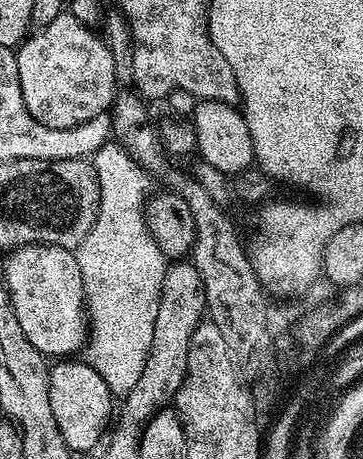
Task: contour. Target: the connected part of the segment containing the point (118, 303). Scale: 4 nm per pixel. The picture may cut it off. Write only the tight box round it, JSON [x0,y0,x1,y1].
[74,142,169,394]

